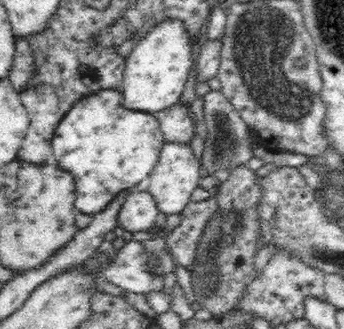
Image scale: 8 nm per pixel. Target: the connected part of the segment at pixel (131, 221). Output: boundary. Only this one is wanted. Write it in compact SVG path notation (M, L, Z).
M131 191L119 211L118 226L131 233L149 230L156 223L159 212L148 191Z

